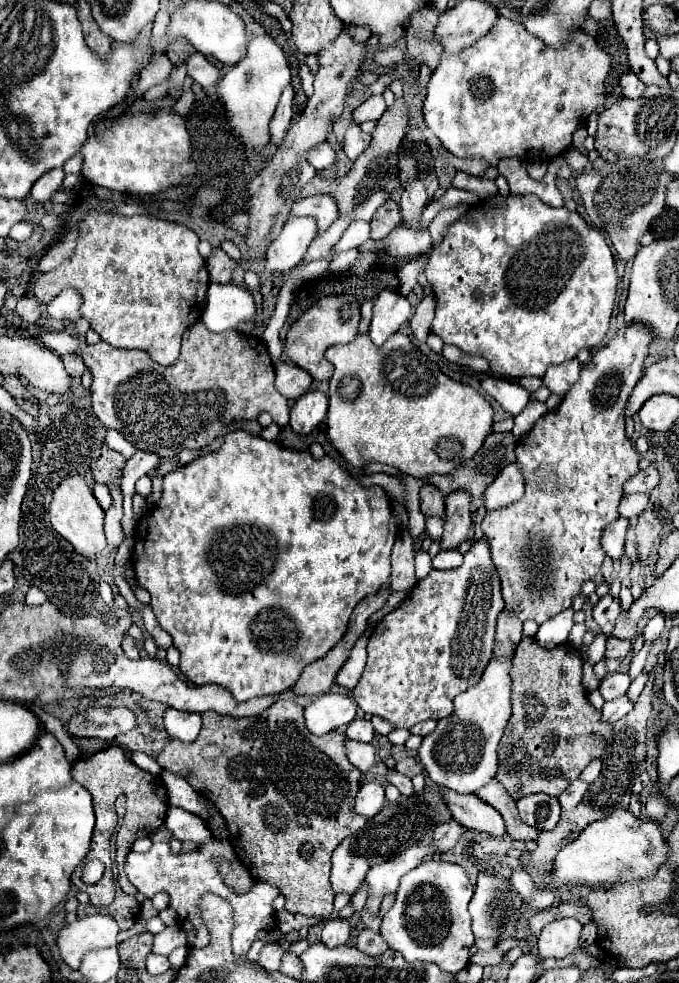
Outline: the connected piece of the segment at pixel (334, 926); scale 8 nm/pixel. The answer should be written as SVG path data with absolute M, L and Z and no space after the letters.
M328 920L322 930L322 944L328 948L336 948L346 944L350 938L350 924L346 920Z

